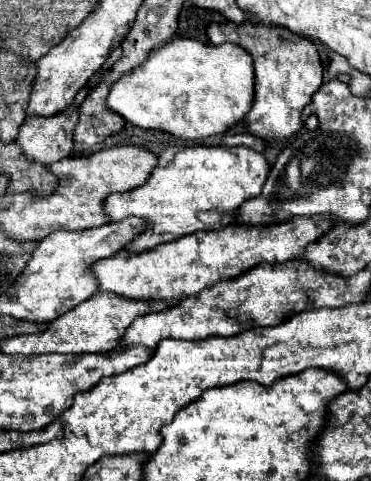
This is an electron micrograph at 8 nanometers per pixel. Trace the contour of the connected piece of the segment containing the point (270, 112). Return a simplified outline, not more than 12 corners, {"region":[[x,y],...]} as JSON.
{"region":[[209,23],[249,51],[261,139],[291,137],[323,83],[317,47],[279,25]]}

